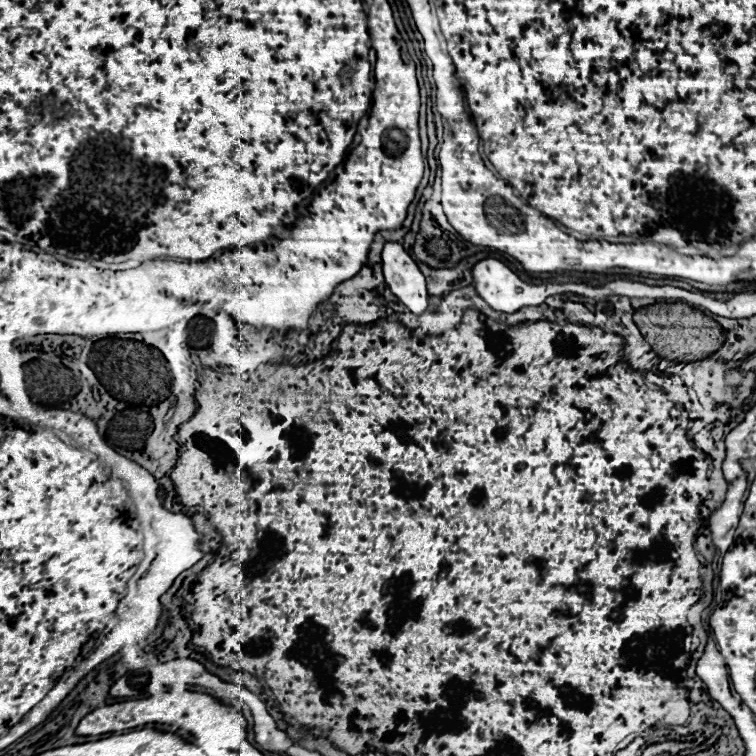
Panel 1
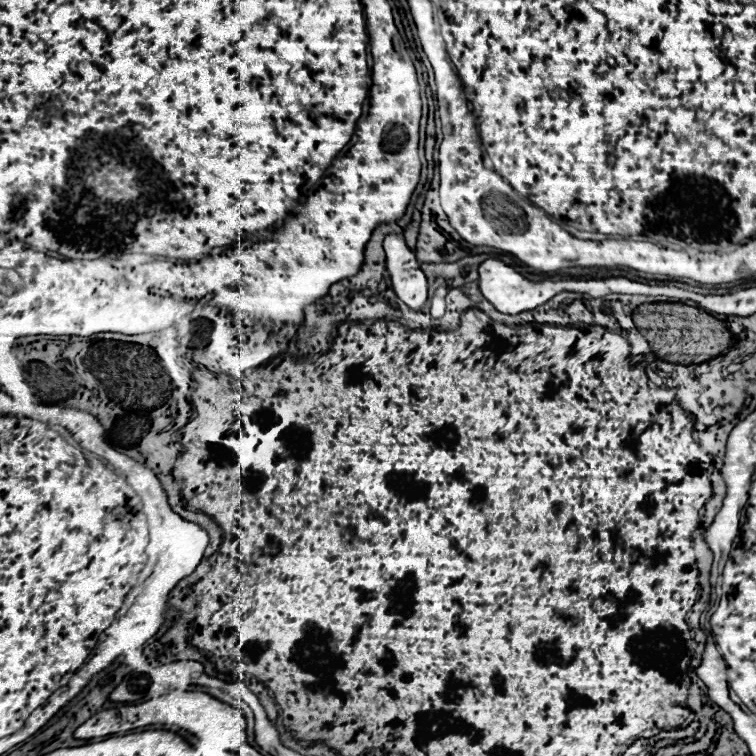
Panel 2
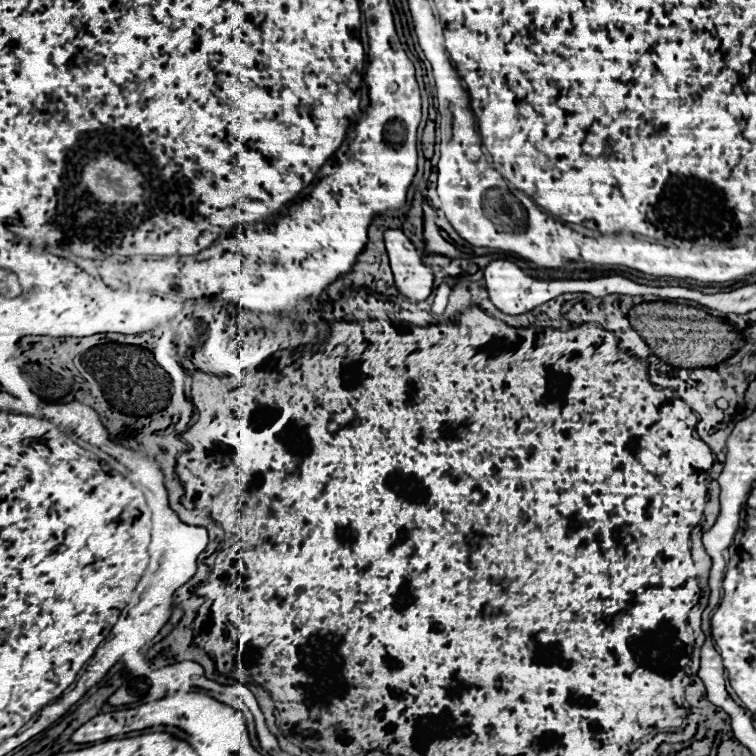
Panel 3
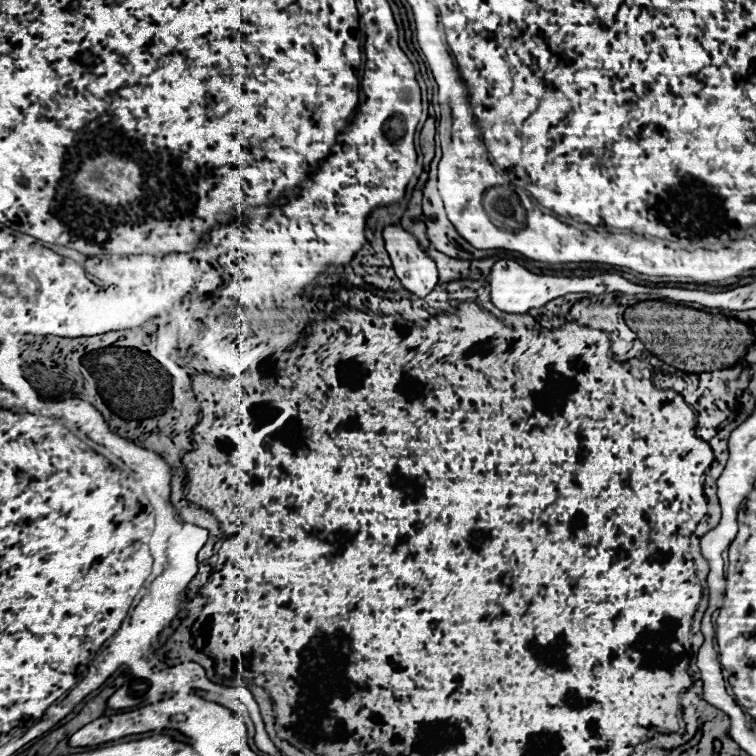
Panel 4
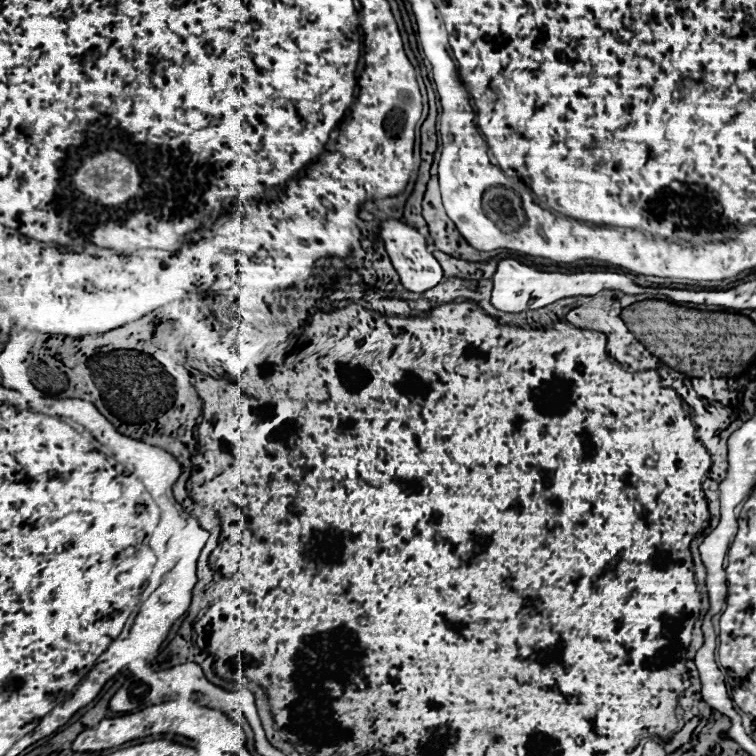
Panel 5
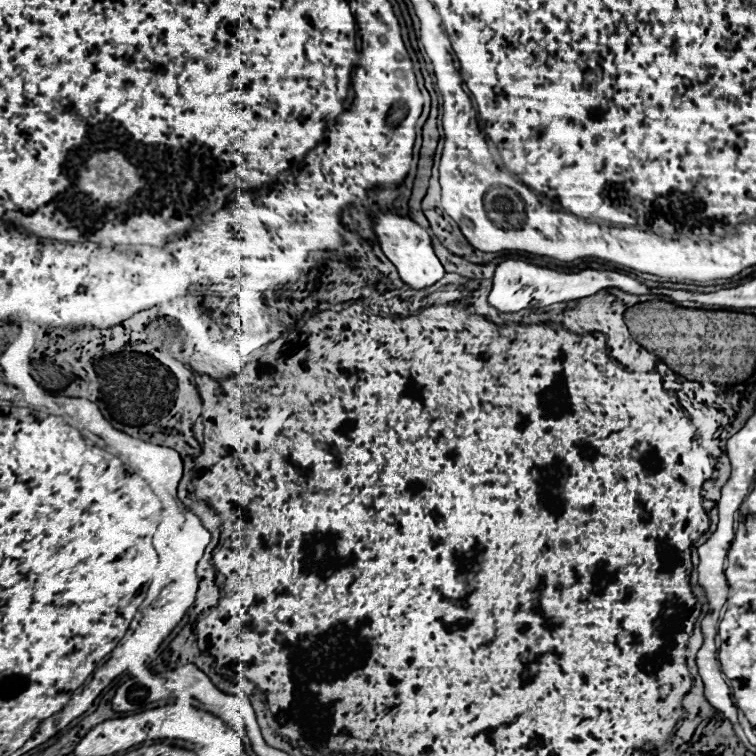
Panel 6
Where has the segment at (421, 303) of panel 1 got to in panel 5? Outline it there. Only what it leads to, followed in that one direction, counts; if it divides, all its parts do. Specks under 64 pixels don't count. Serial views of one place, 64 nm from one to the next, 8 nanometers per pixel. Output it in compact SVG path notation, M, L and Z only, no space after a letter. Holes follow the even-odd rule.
M384 220L380 226L380 236L384 240L384 246L388 250L388 256L392 260L392 266L396 268L404 288L408 288L410 292L422 294L430 288L434 288L440 280L442 280L442 268L436 262L436 258L432 256L432 252L428 250L424 236L420 232L416 232L412 226L400 222L400 220Z

